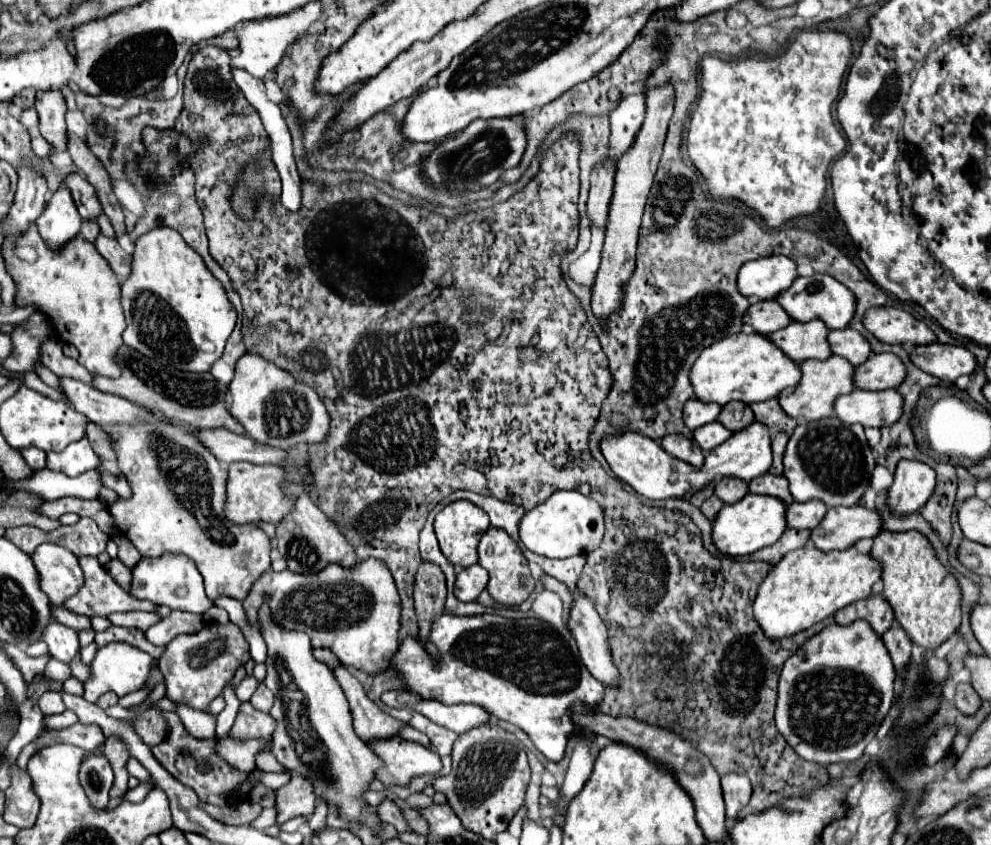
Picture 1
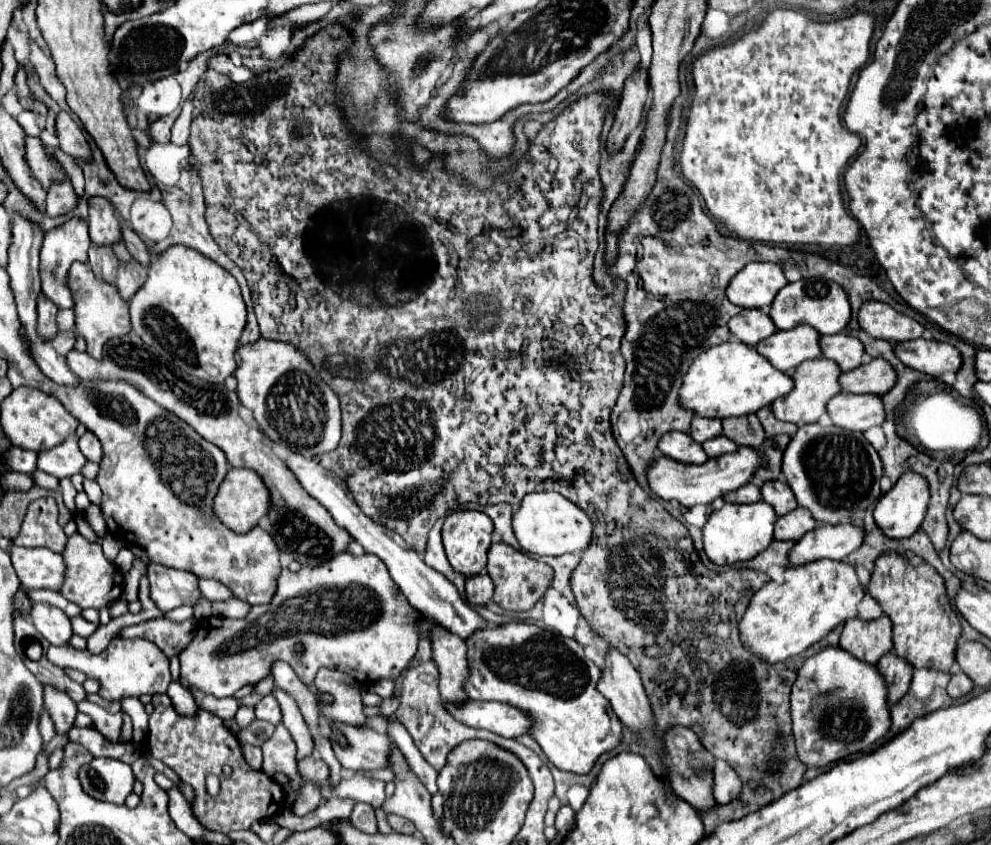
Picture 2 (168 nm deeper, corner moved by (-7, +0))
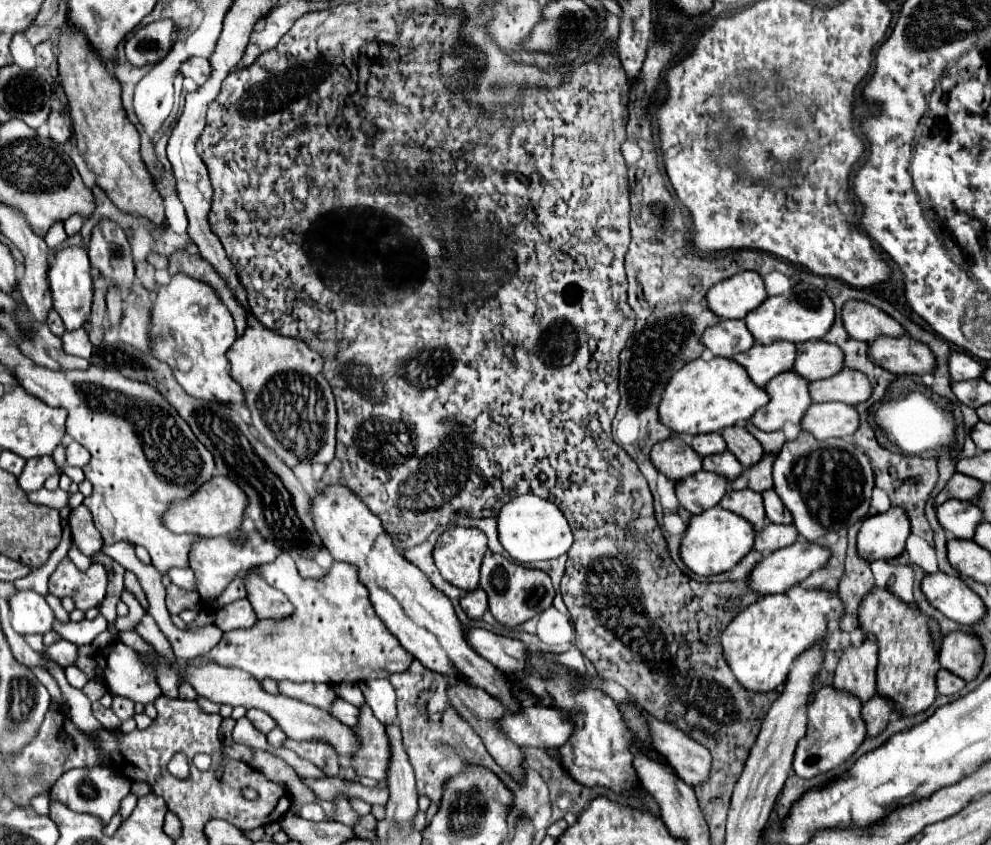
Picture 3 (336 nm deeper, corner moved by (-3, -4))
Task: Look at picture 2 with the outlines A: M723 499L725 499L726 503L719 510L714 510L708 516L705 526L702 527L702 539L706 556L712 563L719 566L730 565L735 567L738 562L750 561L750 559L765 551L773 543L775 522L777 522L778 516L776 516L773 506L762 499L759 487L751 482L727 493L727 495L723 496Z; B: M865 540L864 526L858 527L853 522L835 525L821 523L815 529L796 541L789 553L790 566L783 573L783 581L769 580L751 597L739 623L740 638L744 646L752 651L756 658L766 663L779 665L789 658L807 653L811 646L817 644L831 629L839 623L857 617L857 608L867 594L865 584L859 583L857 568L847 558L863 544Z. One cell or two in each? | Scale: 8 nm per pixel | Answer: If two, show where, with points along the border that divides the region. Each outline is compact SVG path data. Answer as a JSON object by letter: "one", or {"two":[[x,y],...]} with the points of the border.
{"A":{"two":[[761,499],[759,498],[748,503],[726,502]]},"B":{"two":[[846,559],[817,559],[790,566]]}}

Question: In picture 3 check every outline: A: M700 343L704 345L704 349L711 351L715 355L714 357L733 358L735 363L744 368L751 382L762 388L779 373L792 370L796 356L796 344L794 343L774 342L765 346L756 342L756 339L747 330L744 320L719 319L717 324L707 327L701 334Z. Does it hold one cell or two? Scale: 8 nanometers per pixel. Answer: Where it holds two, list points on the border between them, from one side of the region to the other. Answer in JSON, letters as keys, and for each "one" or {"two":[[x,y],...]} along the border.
{"A":{"two":[[756,342],[747,350],[731,357]]}}

